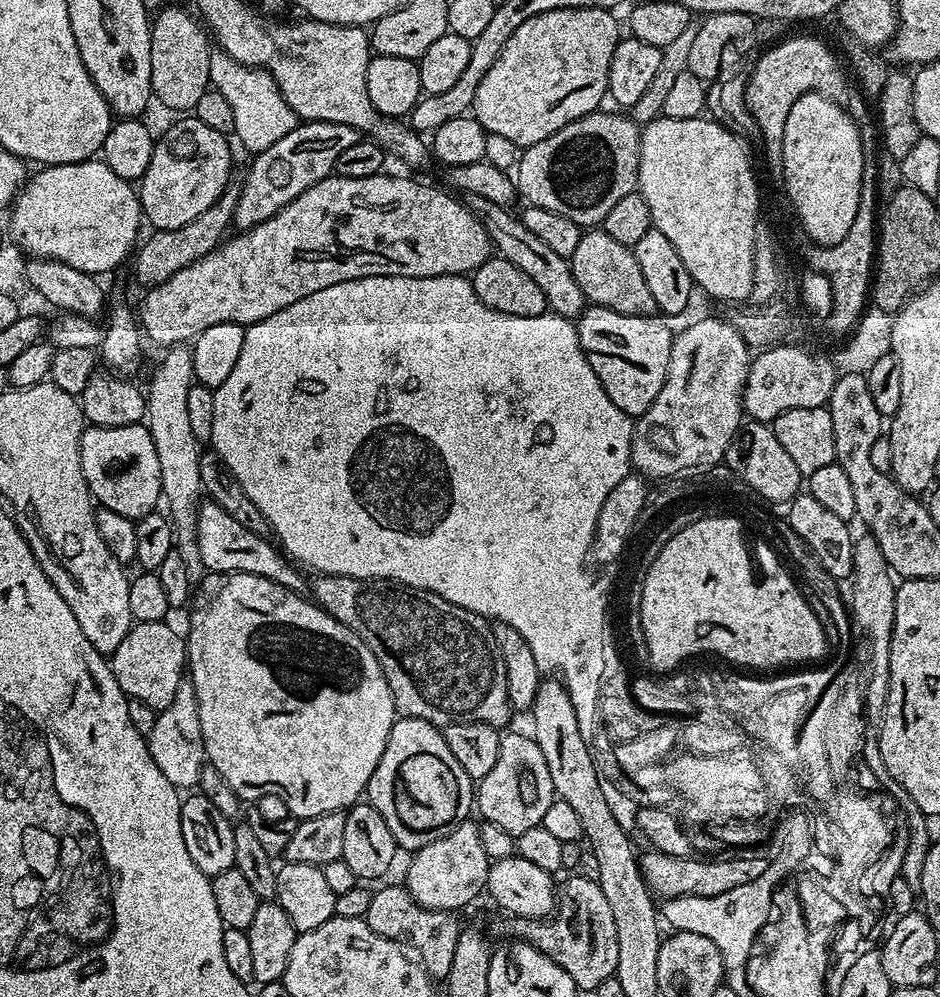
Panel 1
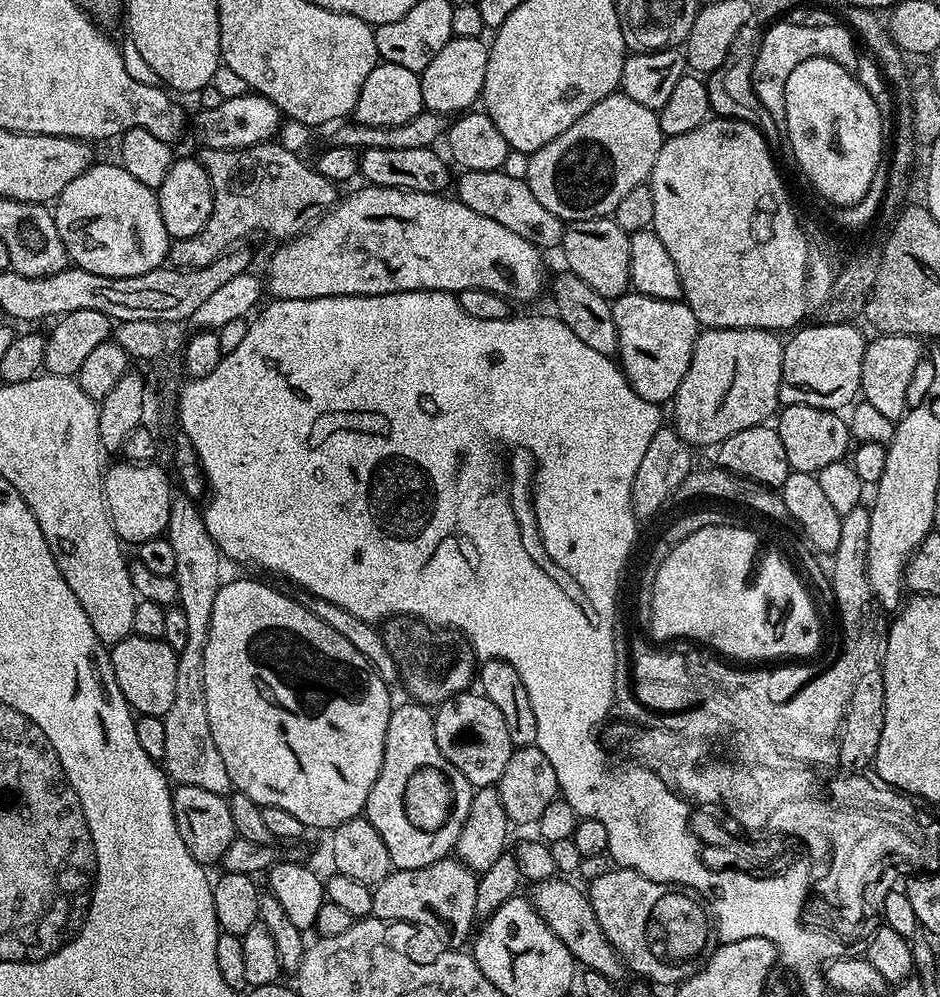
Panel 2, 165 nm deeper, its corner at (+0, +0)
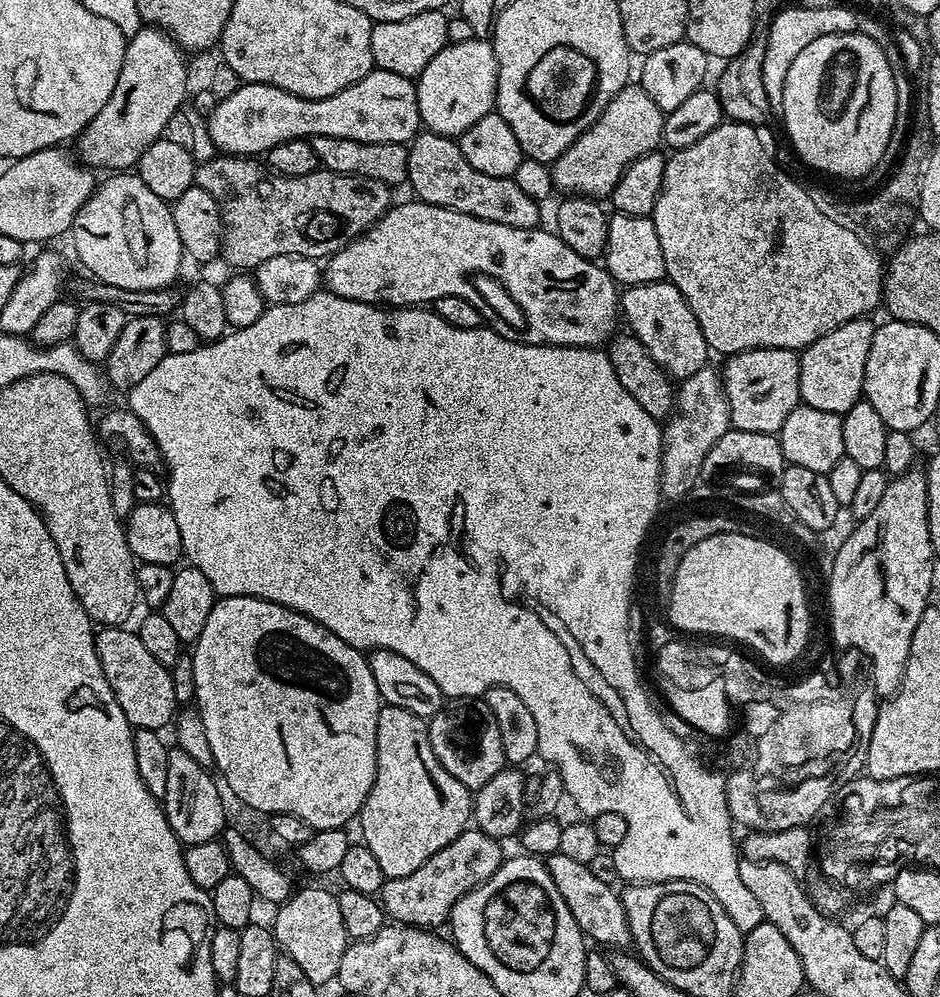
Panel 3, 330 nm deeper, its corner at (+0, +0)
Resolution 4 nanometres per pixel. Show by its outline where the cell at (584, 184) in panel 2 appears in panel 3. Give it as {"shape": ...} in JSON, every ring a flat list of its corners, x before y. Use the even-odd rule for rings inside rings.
{"shape":[[630,82,602,110,602,114,579,138,553,160,552,182,564,194,589,198,611,197,618,178,638,159,653,151,664,135,665,112,654,106,654,98,639,83]]}

